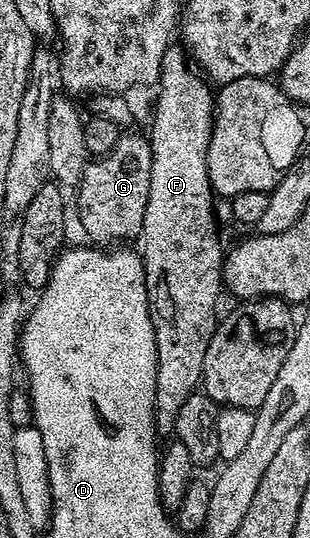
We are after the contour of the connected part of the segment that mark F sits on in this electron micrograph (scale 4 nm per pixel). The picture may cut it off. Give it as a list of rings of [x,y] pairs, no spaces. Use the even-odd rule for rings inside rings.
[[[168,47],[163,58],[163,73],[158,81],[154,119],[149,125],[153,173],[141,236],[141,242],[144,243],[144,247],[141,247],[143,268],[147,271],[147,286],[153,292],[151,320],[155,326],[159,358],[155,406],[160,422],[167,425],[174,424],[184,403],[203,382],[205,357],[217,330],[215,314],[219,311],[219,298],[223,295],[223,279],[225,283],[223,243],[219,240],[219,227],[215,224],[217,199],[211,190],[211,177],[207,168],[207,144],[213,129],[213,91],[211,95],[212,88],[208,80],[198,70],[191,71],[177,47]]]

